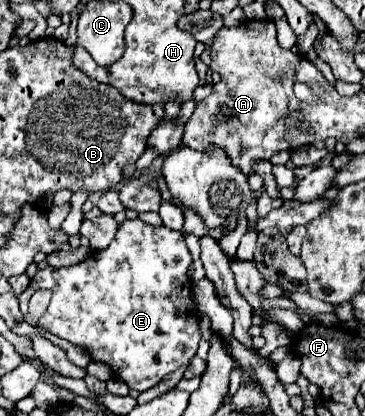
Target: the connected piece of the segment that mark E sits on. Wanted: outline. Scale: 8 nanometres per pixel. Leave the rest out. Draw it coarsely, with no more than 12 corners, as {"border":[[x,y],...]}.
{"border":[[180,231],[38,269],[34,325],[142,393],[200,343]]}

